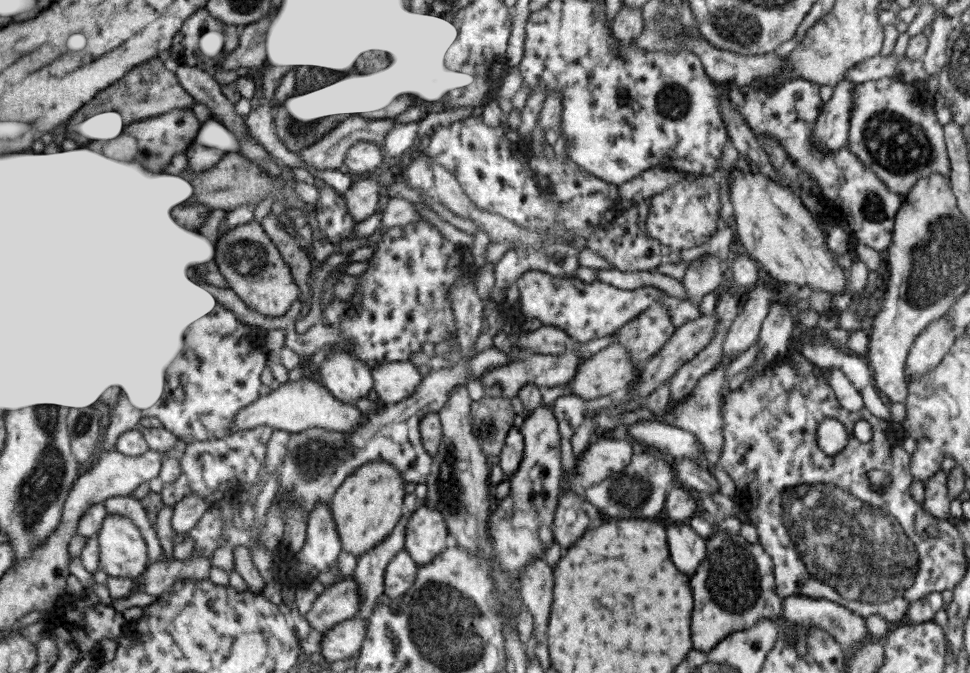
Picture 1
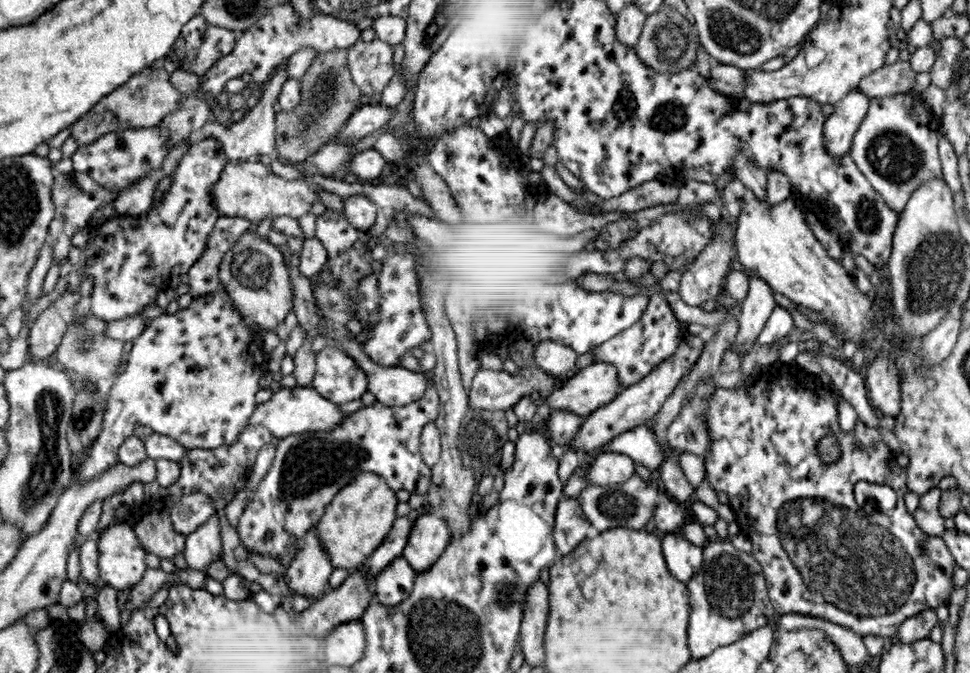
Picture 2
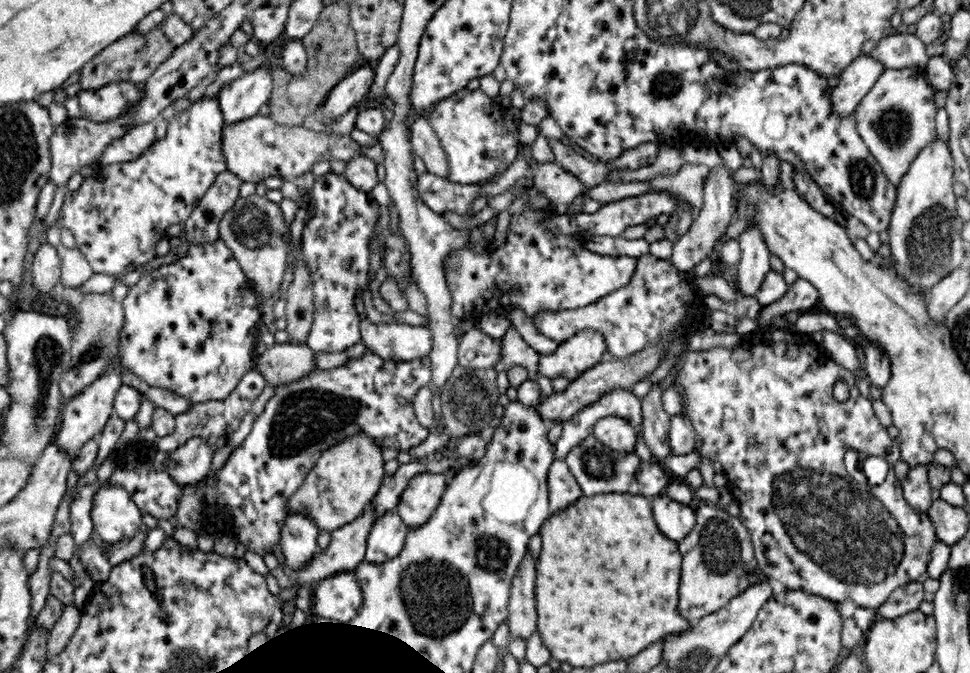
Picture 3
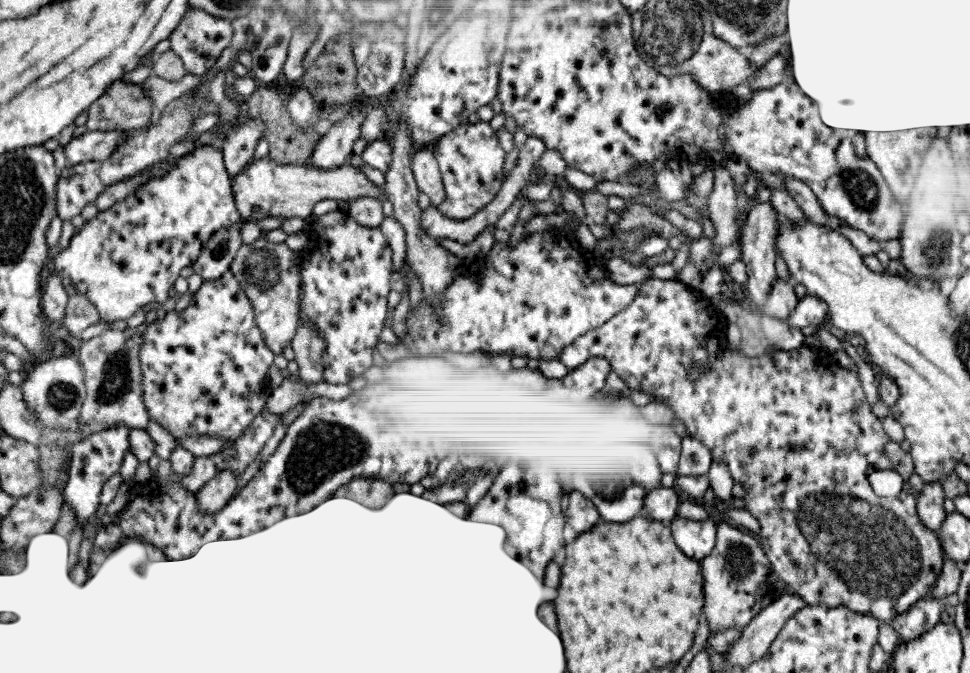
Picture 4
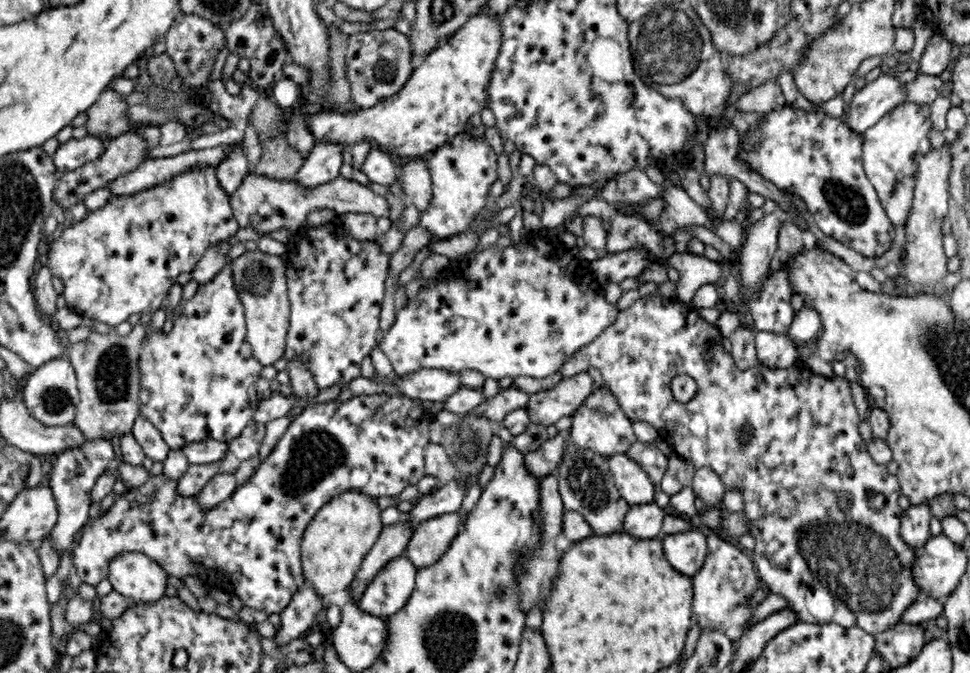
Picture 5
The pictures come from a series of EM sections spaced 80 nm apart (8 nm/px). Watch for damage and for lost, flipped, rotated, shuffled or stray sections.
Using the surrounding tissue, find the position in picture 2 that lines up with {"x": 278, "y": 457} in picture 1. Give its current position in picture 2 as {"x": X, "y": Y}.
{"x": 273, "y": 464}

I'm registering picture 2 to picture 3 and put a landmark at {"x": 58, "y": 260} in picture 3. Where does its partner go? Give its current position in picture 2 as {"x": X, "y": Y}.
{"x": 63, "y": 311}

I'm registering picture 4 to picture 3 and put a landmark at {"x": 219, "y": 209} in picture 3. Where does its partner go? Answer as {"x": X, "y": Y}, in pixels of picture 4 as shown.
{"x": 225, "y": 249}

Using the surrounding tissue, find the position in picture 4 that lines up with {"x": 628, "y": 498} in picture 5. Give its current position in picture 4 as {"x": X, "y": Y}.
{"x": 640, "y": 482}

